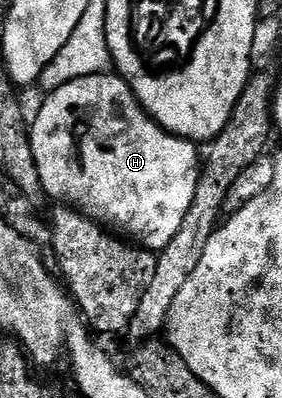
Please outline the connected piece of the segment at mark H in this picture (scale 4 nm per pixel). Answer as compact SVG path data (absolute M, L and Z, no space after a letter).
M113 72L87 76L79 80L71 80L63 84L57 90L48 95L49 98L41 106L41 111L37 114L37 119L31 122L31 129L28 131L29 143L33 149L33 159L39 172L41 189L46 195L58 198L58 203L64 204L96 222L102 228L108 228L126 239L132 240L136 245L154 252L160 252L171 244L175 232L179 232L179 227L183 224L183 216L187 216L187 208L191 208L191 200L195 200L195 184L199 173L198 147L186 138L175 136L171 132L163 129L158 122L147 113L140 104L137 97L133 95L133 89L126 84L125 79Z

